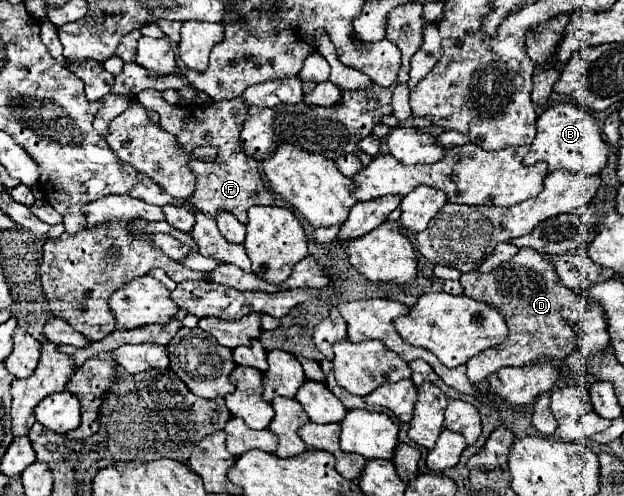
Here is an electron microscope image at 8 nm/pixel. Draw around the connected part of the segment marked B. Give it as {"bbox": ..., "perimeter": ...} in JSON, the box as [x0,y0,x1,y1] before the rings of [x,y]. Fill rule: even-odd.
{"bbox":[522,102,608,176],"perimeter":[[[560,102],[546,108],[536,120],[536,138],[530,144],[530,152],[522,160],[526,166],[536,162],[546,162],[548,172],[566,170],[572,174],[596,176],[606,168],[608,162],[608,146],[602,140],[600,126],[596,120],[578,108],[574,102]]]}

